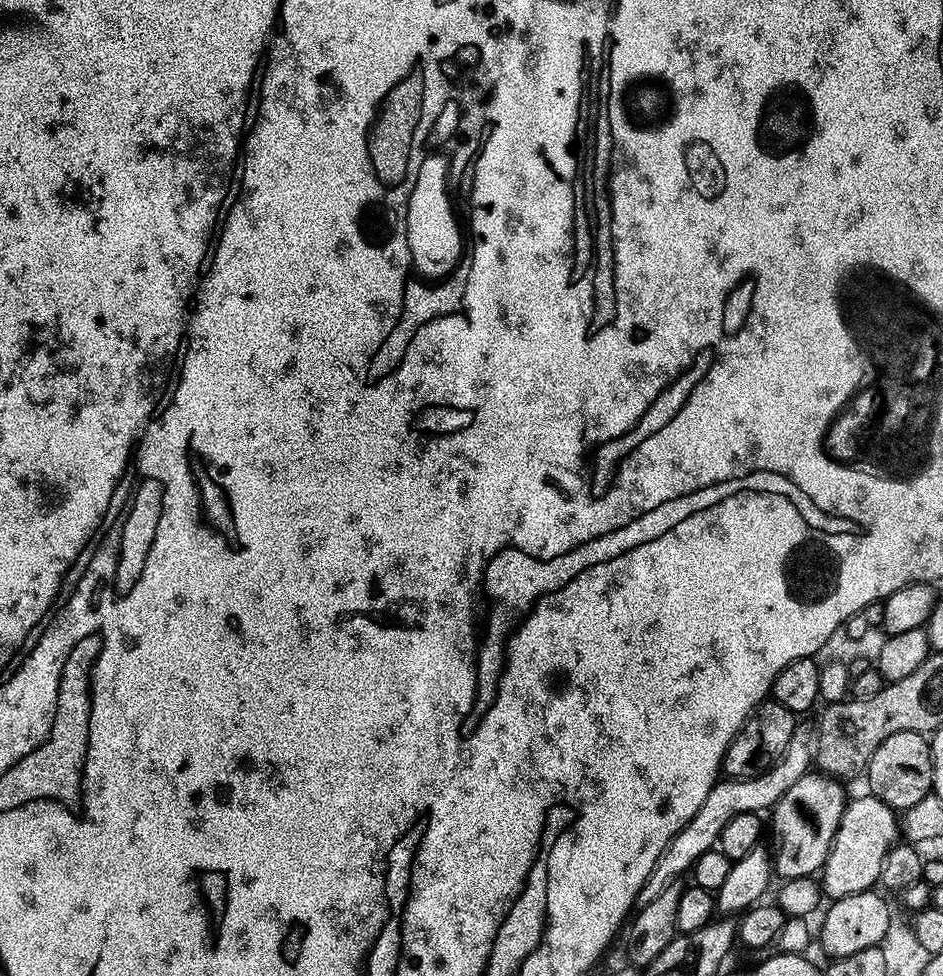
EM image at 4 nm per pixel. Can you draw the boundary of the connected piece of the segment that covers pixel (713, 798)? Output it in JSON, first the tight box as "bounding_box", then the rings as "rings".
{"bounding_box":[636,722,817,906],"rings":[[[804,722],[797,723],[794,738],[790,738],[790,746],[786,746],[786,754],[782,754],[782,758],[777,764],[750,778],[717,779],[710,794],[706,794],[706,802],[702,802],[702,806],[698,806],[698,814],[694,814],[694,818],[690,818],[690,822],[686,822],[686,826],[682,826],[682,830],[678,830],[678,834],[668,843],[666,850],[658,858],[650,878],[644,883],[642,890],[638,890],[636,904],[643,906],[654,902],[654,898],[658,898],[658,894],[662,894],[665,886],[679,881],[683,872],[685,875],[696,865],[698,857],[713,851],[720,843],[722,826],[726,826],[726,822],[730,822],[730,818],[751,812],[764,814],[775,808],[776,803],[782,798],[782,794],[786,794],[786,790],[790,790],[790,786],[794,786],[794,782],[798,782],[798,778],[805,776],[813,767],[817,743],[817,733],[813,729],[811,732]]]}

